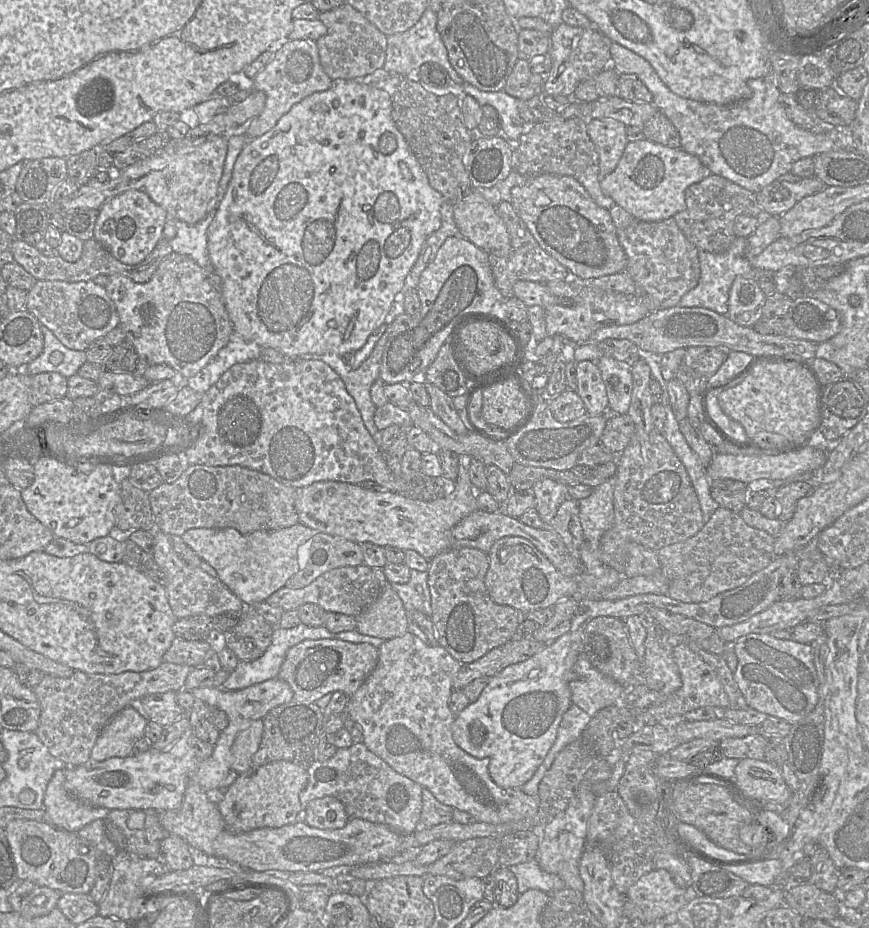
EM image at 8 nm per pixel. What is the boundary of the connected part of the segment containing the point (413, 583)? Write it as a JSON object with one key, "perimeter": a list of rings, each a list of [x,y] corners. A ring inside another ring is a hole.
{"perimeter":[[[410,571],[410,579],[405,584],[390,583],[392,589],[397,593],[399,598],[403,602],[403,606],[408,614],[408,624],[409,624],[409,614],[414,611],[422,612],[423,614],[431,618],[432,608],[431,608],[431,595],[427,582],[428,571]]]}

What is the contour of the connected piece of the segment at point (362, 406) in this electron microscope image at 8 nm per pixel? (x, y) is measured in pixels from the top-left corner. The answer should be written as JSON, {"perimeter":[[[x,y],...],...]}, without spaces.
{"perimeter":[[[380,337],[369,357],[358,368],[351,369],[344,376],[339,375],[372,438],[378,429],[373,419],[376,407],[370,397],[370,388],[378,379],[378,360],[383,352],[383,346],[384,338]]]}

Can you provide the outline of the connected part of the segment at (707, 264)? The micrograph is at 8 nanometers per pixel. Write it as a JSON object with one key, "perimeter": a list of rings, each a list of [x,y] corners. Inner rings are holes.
{"perimeter":[[[737,238],[730,248],[720,254],[713,254],[699,250],[700,278],[695,288],[687,292],[680,300],[682,307],[701,307],[710,309],[719,314],[728,316],[728,301],[731,286],[739,276],[757,280],[760,274],[768,271],[760,271],[754,268],[745,256],[747,238]]]}

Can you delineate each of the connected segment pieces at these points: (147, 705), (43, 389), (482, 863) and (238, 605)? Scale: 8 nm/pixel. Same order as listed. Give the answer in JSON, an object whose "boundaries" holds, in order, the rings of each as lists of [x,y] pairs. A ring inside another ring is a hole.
{"boundaries":[[[[168,691],[152,694],[133,700],[130,707],[134,708],[146,720],[167,727],[176,722],[184,710],[176,701],[177,692]]],[[[41,372],[31,377],[29,402],[32,406],[66,396],[68,380],[58,372]]],[[[477,837],[456,842],[450,852],[427,866],[427,873],[456,880],[491,875],[498,864],[499,841]]],[[[154,528],[153,558],[165,575],[168,602],[177,619],[206,615],[214,617],[222,613],[243,613],[246,605],[232,593],[217,577],[212,577],[200,567],[186,563],[172,548],[168,535]]]]}

